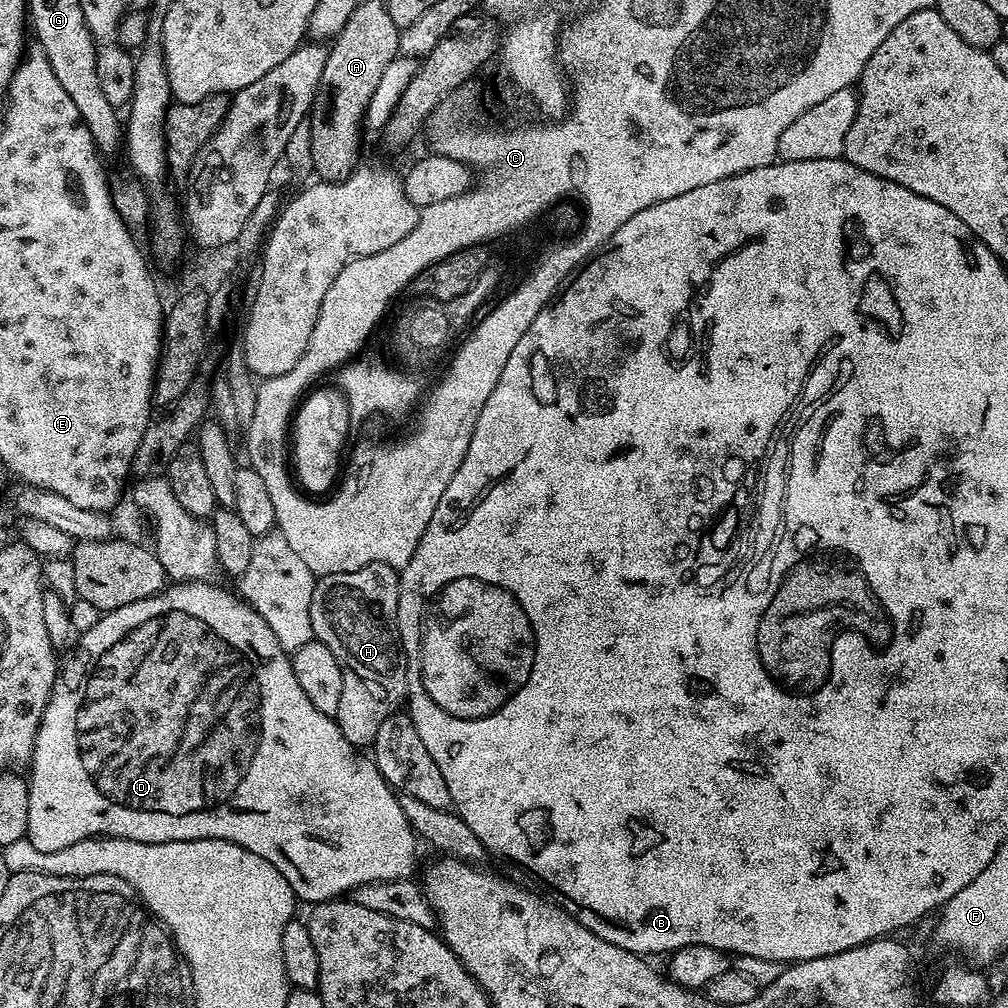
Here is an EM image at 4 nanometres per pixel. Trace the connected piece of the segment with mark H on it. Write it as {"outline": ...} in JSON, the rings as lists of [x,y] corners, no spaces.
{"outline":[[[367,564],[356,572],[343,572],[342,574],[326,574],[319,577],[314,586],[314,598],[310,598],[310,622],[312,623],[312,635],[321,640],[326,646],[330,646],[330,654],[338,658],[338,666],[342,666],[342,699],[338,701],[338,710],[334,717],[336,725],[342,730],[346,742],[350,742],[357,750],[367,749],[376,741],[378,726],[390,718],[390,714],[397,711],[405,703],[408,694],[408,660],[404,656],[404,647],[400,645],[400,631],[396,625],[398,618],[398,594],[400,593],[400,573],[397,569],[385,564]]]}

